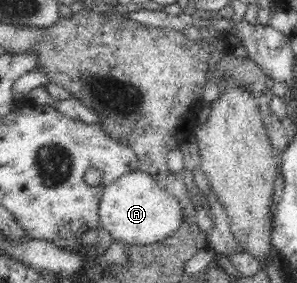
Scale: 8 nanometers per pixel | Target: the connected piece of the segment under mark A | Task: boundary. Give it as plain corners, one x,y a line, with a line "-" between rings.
136,170
122,175
104,189
98,203
99,229
108,232
113,242
130,248
146,247
176,233
184,221
183,210
178,199
168,194
163,184
156,182
148,173

